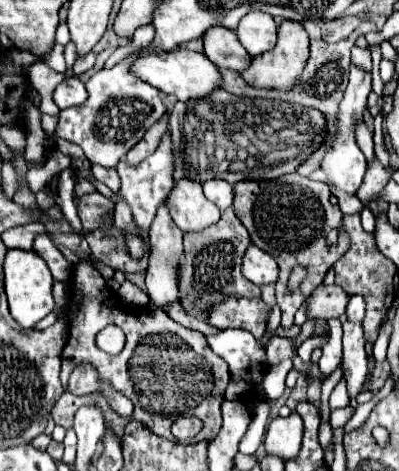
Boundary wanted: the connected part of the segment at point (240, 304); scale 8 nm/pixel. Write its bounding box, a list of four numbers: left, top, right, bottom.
[205,297,271,339]

